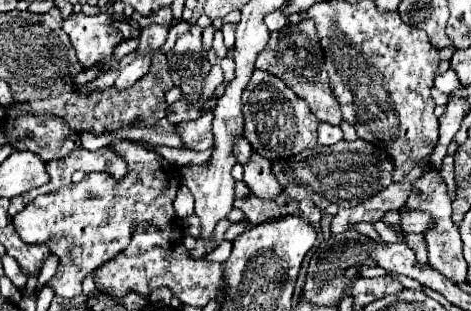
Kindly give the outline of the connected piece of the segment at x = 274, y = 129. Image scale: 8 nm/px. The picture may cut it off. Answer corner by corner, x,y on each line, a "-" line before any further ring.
255,70
247,90
243,92
243,112
245,112
245,138
251,142
253,150
271,162
291,158
311,146
317,146
317,126
319,120
311,114
311,108
301,100
283,80
269,72

